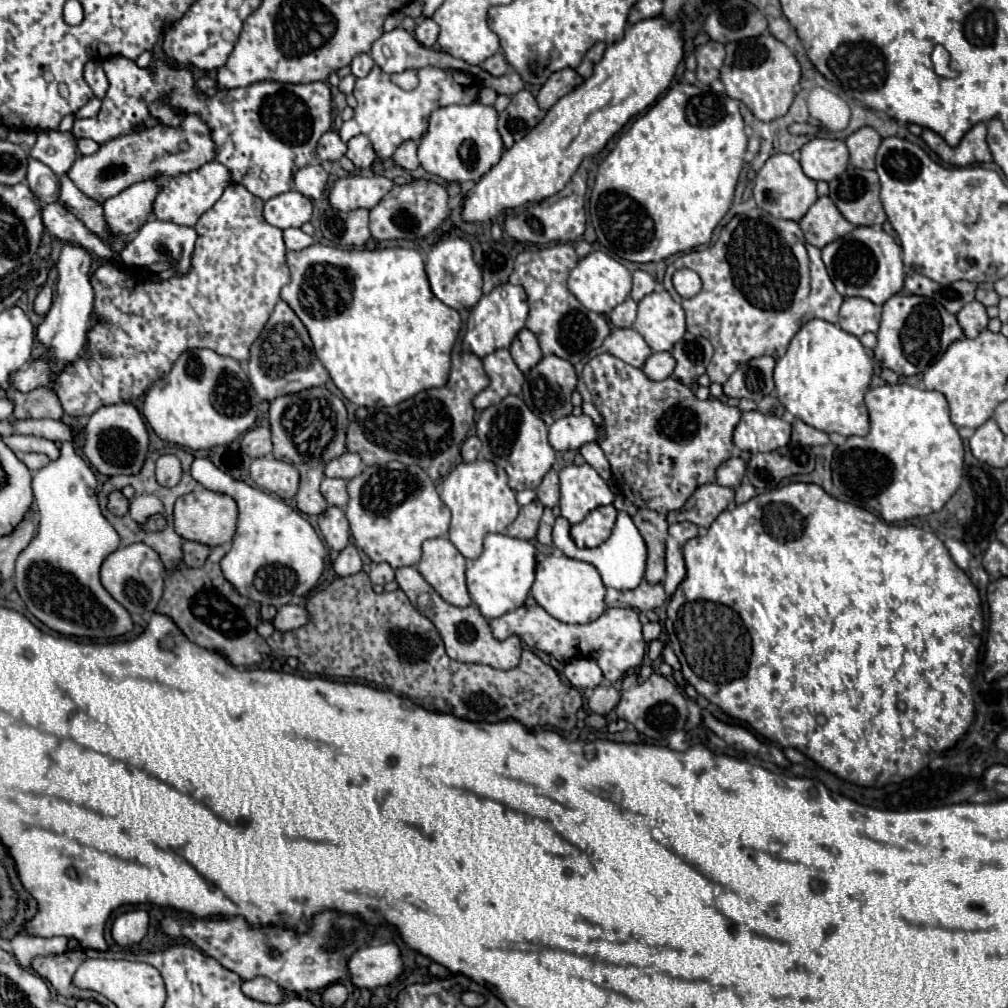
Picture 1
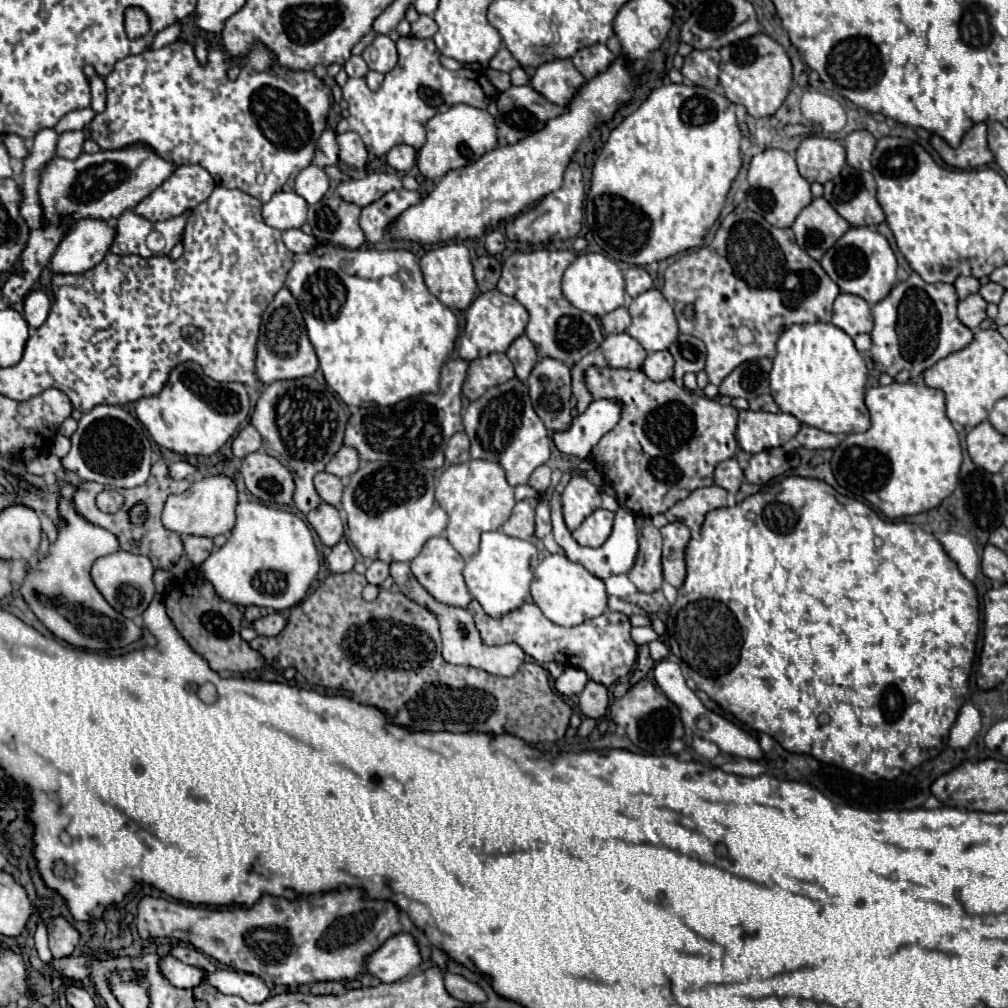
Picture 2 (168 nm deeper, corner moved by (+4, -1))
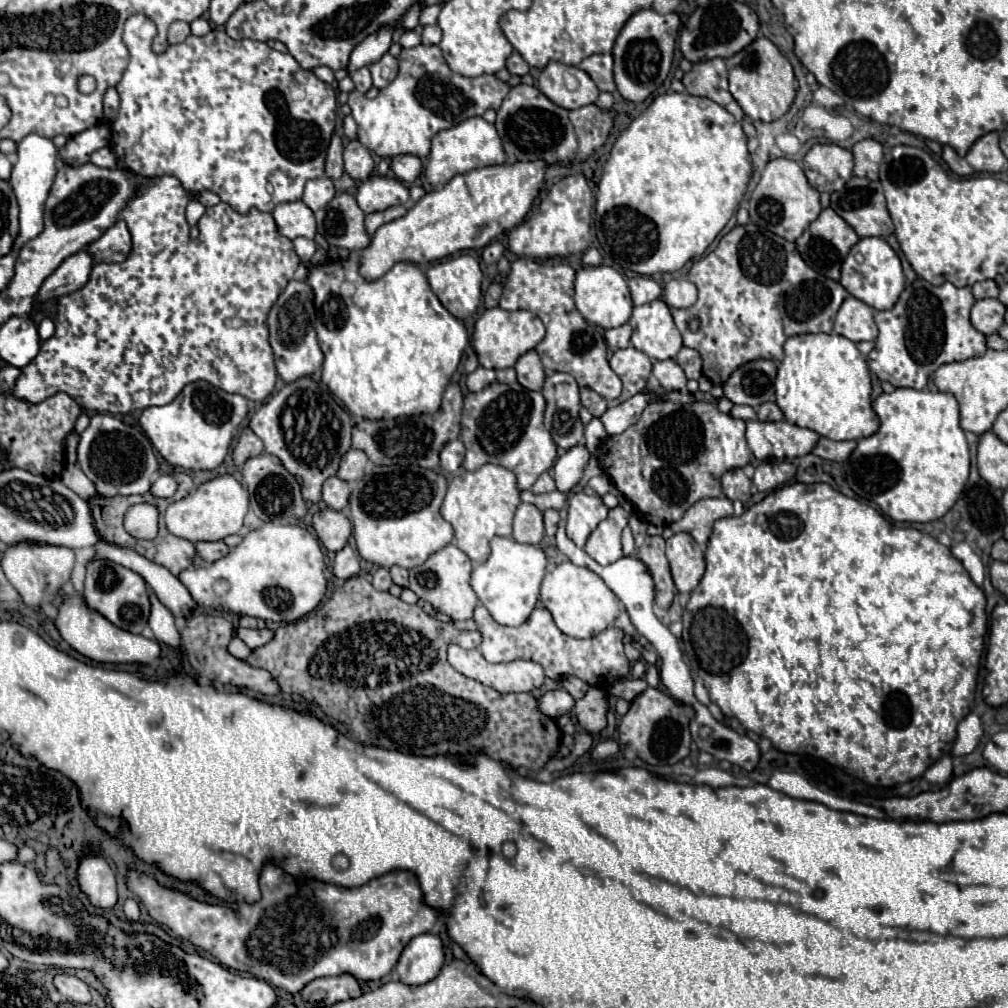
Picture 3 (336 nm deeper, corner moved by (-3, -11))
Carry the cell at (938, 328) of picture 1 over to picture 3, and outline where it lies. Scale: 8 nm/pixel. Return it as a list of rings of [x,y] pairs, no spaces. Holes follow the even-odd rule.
[[[917,278],[905,288],[899,302],[891,310],[875,312],[879,336],[875,348],[867,356],[871,372],[895,388],[923,390],[929,376],[939,366],[983,356],[987,350],[985,336],[969,322],[969,310],[973,304],[975,298],[971,288],[957,288],[951,282],[931,286],[923,278]]]

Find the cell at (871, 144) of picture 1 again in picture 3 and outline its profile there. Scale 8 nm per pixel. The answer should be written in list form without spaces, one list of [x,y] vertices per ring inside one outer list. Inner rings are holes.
[[[861,140],[853,146],[855,158],[855,176],[863,176],[869,180],[877,180],[879,164],[883,160],[883,146],[877,140]]]

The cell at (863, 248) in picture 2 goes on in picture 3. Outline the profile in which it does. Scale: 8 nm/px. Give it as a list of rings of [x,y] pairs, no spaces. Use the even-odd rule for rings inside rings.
[[[861,238],[851,248],[851,252],[847,254],[847,258],[841,266],[839,284],[851,296],[859,298],[867,306],[871,306],[875,310],[889,310],[891,306],[895,306],[895,302],[901,296],[901,290],[905,288],[905,276],[901,270],[899,256],[883,238]]]

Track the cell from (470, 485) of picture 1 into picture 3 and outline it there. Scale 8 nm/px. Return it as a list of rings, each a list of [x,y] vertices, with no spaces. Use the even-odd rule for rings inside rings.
[[[485,464],[475,472],[461,472],[451,480],[441,504],[441,516],[453,526],[457,548],[463,550],[471,562],[481,564],[489,558],[489,540],[493,536],[511,536],[511,524],[519,504],[515,474],[503,466]]]

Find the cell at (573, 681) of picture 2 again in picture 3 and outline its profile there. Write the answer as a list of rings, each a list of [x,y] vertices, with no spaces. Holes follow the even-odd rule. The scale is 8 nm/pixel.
[[[561,688],[547,692],[545,696],[539,698],[539,708],[543,710],[543,714],[551,718],[559,718],[567,714],[573,706],[575,706],[575,698],[567,690],[561,690]]]

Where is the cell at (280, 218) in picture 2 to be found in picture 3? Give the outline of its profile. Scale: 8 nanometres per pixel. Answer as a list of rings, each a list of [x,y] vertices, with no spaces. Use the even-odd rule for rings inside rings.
[[[295,200],[295,202],[285,202],[275,206],[273,210],[273,218],[277,222],[279,234],[295,240],[299,236],[305,238],[315,238],[317,230],[315,230],[315,216],[311,212],[311,208],[303,202],[303,200]]]

